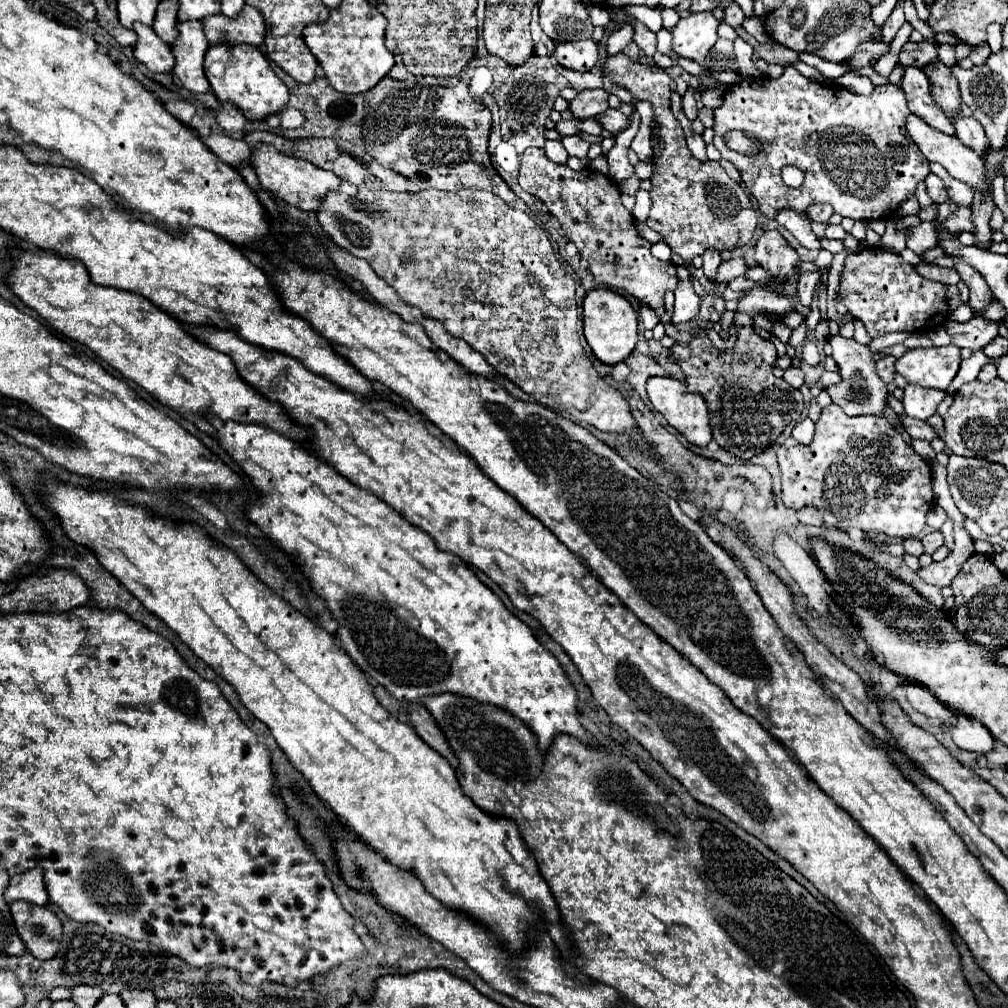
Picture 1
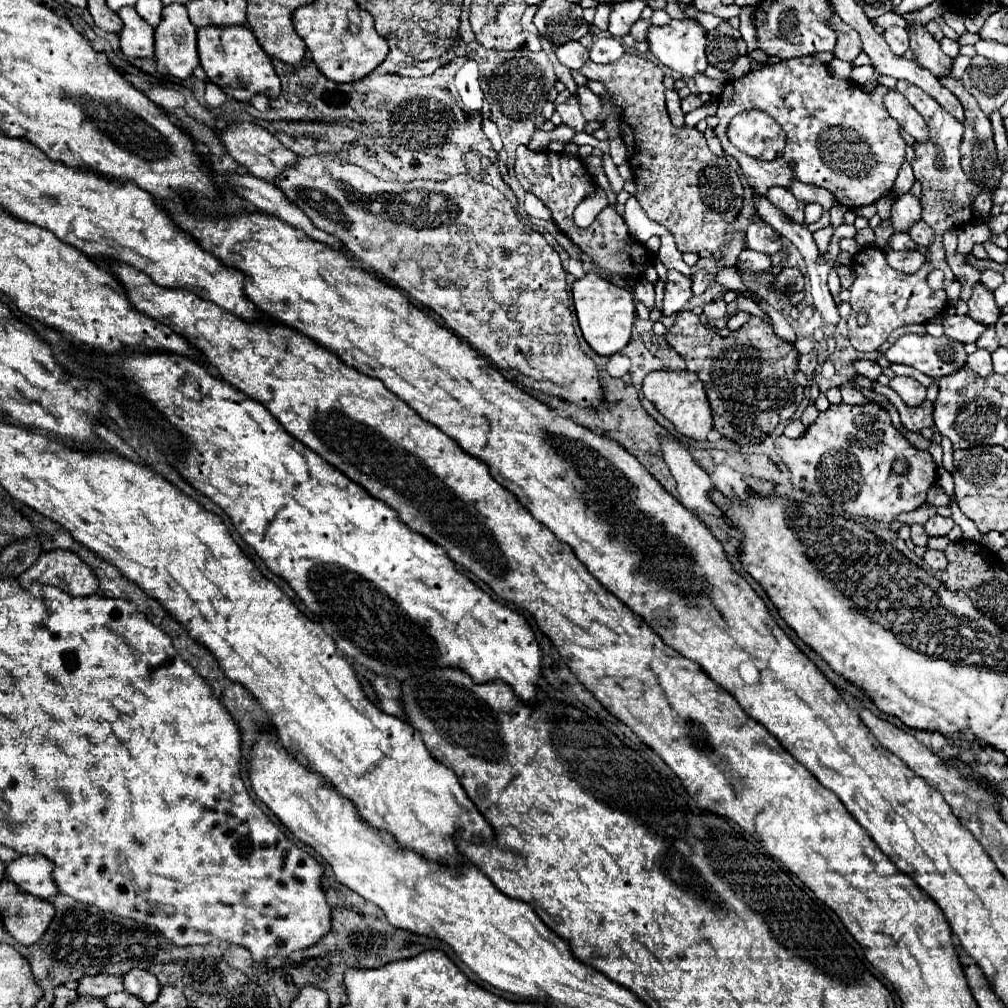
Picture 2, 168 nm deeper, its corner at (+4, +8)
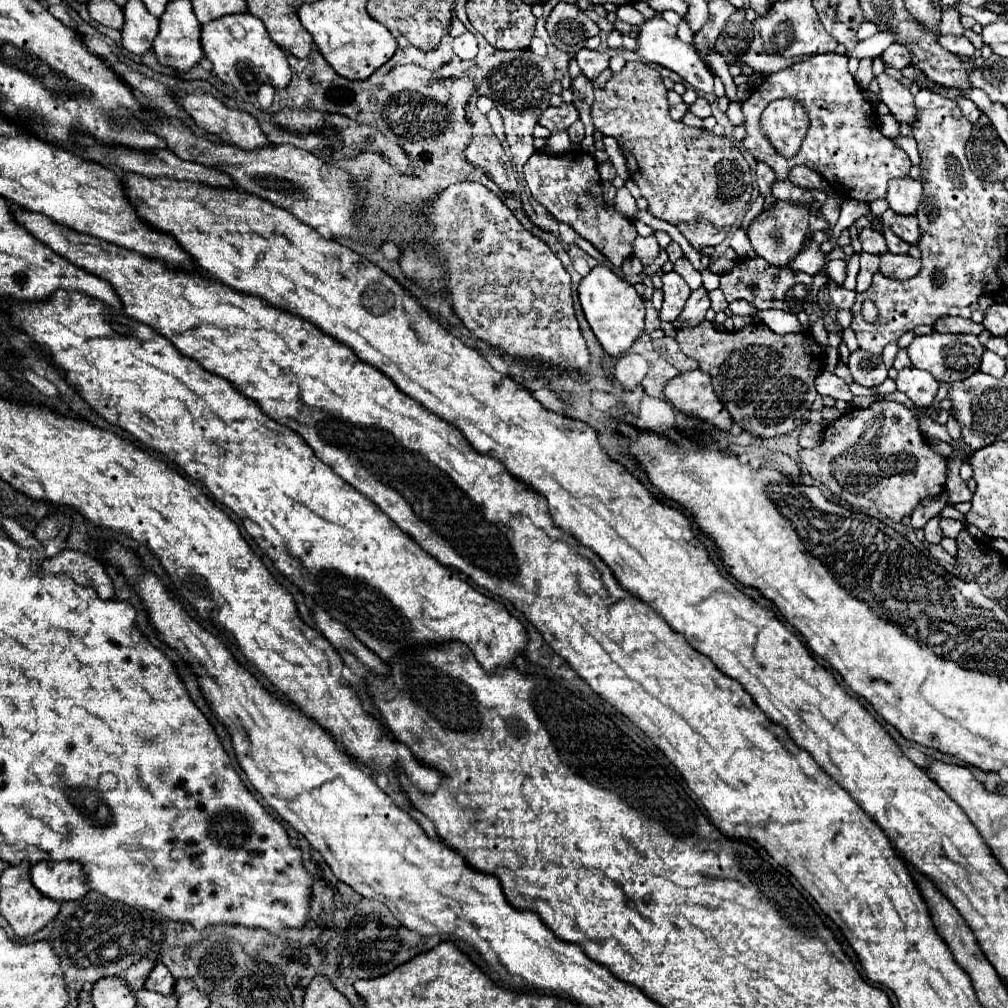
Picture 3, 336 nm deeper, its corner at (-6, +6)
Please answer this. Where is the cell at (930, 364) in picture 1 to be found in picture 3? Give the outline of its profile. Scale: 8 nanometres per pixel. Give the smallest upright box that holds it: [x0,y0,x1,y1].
[908,333,984,383]

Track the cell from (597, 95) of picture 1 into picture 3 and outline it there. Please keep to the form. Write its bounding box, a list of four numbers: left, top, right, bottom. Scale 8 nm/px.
[538,103,578,131]

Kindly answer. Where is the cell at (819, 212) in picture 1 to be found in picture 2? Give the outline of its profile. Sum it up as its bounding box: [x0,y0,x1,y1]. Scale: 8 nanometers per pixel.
[790,183,836,211]

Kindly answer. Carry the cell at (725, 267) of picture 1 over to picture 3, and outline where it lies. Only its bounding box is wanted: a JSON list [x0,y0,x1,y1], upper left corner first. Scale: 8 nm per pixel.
[788,241,828,275]

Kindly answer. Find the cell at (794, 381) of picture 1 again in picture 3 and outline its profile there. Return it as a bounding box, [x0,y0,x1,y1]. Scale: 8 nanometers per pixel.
[814,371,852,401]

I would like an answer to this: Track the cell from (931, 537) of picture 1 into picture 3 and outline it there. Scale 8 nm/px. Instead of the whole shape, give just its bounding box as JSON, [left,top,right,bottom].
[940,519,964,537]

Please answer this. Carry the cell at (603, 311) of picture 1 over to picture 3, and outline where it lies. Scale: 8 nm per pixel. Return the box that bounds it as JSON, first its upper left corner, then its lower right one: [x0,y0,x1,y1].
[578,265,644,357]

